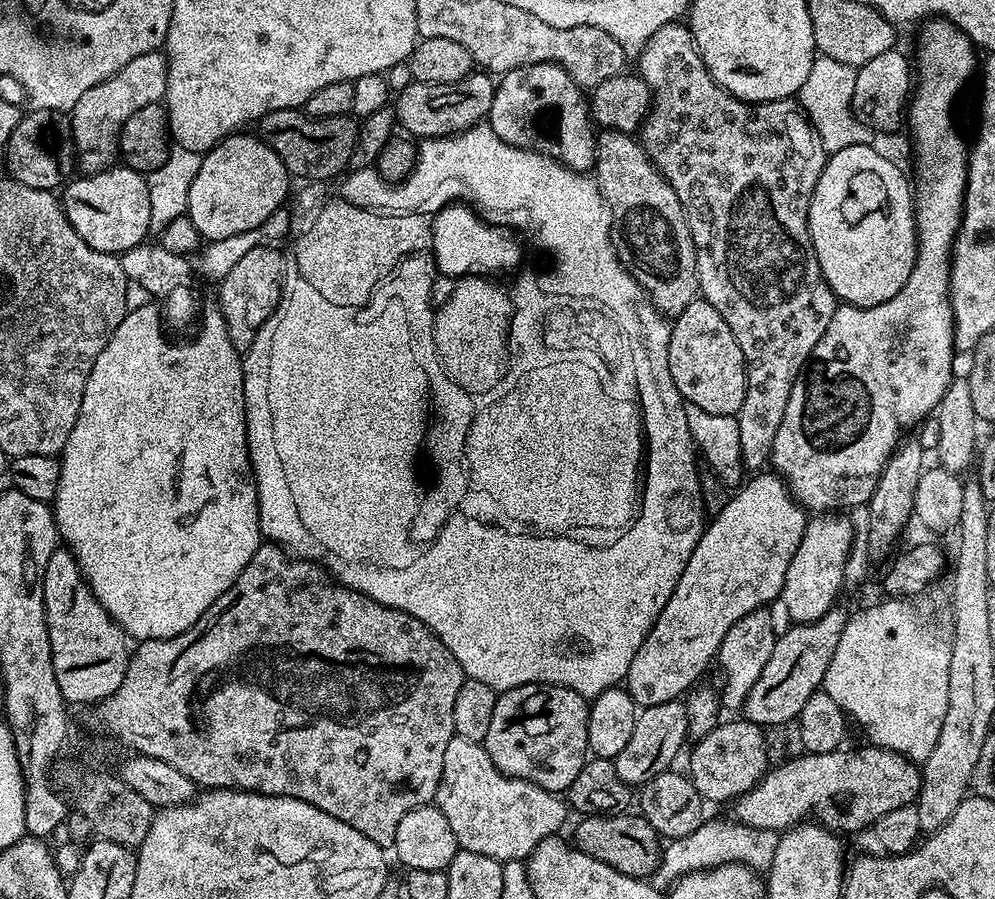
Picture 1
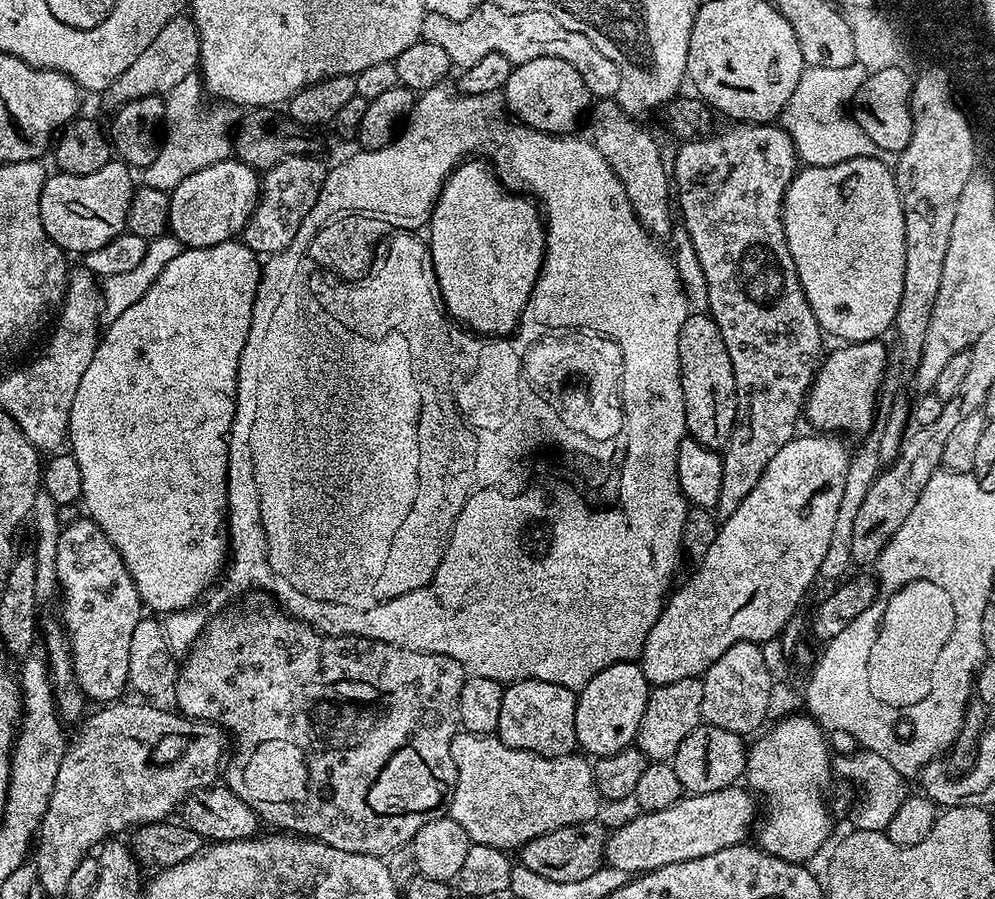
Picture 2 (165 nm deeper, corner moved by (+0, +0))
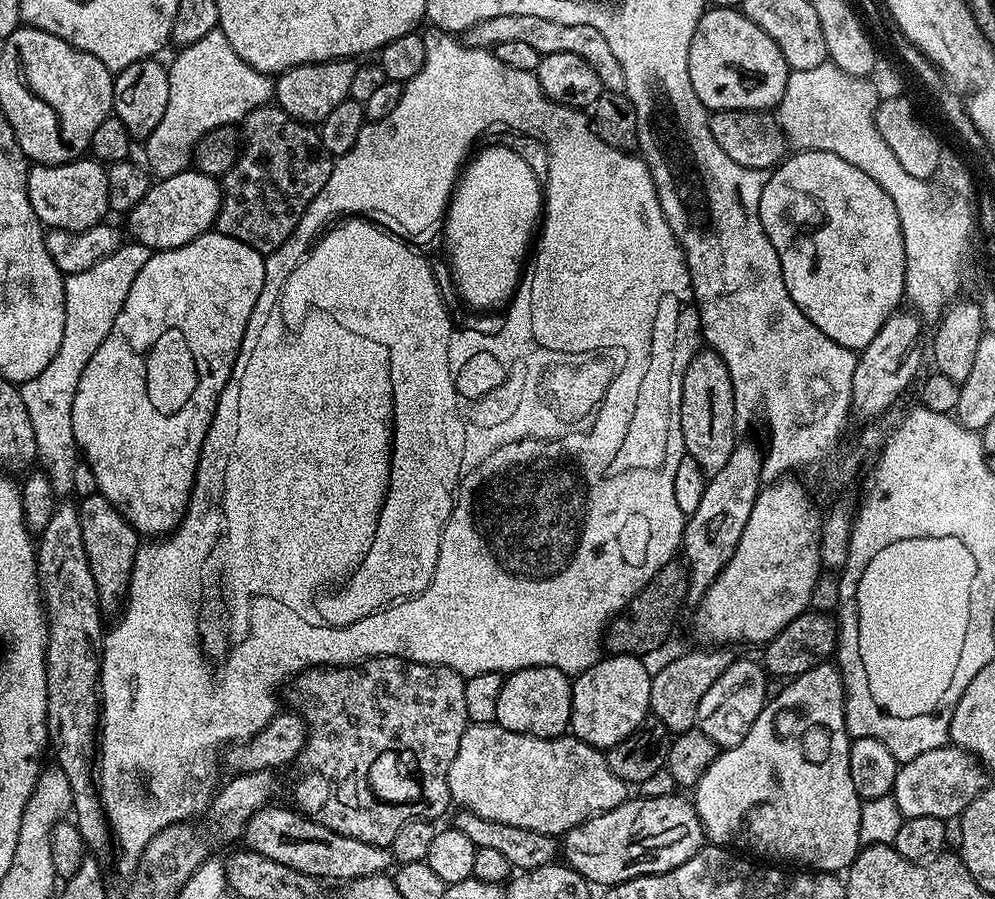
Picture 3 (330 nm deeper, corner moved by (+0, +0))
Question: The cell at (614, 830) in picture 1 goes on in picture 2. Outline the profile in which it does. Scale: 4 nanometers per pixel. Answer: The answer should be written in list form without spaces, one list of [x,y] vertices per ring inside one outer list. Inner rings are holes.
[[[599,819],[587,820],[581,824],[571,824],[570,826],[562,826],[558,830],[550,830],[546,834],[542,834],[538,838],[526,842],[518,849],[518,864],[536,872],[536,874],[542,875],[544,878],[550,879],[551,882],[564,883],[581,881],[582,878],[589,877],[606,864],[610,832],[609,829],[604,829],[600,823],[601,821]]]

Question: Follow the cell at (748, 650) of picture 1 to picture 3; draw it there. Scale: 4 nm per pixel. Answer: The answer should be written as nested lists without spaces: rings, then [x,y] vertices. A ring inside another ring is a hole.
[[[733,659],[722,674],[718,674],[718,682],[702,694],[702,702],[698,702],[698,714],[696,715],[696,727],[706,738],[714,741],[717,749],[723,750],[738,746],[742,738],[750,730],[754,718],[762,714],[764,705],[770,699],[768,692],[769,677],[763,663],[752,660]]]

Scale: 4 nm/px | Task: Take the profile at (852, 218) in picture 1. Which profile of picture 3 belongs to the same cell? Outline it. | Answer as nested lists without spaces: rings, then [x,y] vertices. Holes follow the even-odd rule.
[[[797,151],[792,155],[768,177],[760,199],[760,221],[778,254],[786,290],[798,310],[802,310],[826,338],[834,338],[838,346],[862,349],[874,342],[874,334],[882,330],[886,318],[890,318],[905,299],[906,254],[898,226],[898,210],[894,210],[890,194],[886,194],[870,174],[862,174],[858,166],[842,162],[838,154]]]

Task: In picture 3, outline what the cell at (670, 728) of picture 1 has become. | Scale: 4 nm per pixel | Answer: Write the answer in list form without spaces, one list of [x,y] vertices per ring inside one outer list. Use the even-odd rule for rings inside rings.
[[[700,646],[697,652],[684,652],[681,656],[673,658],[669,664],[664,664],[660,669],[655,669],[650,686],[650,712],[655,719],[663,722],[668,731],[673,734],[689,732],[696,727],[696,715],[698,714],[698,702],[702,702],[702,694],[718,682],[718,674],[726,670],[734,659],[720,646]]]

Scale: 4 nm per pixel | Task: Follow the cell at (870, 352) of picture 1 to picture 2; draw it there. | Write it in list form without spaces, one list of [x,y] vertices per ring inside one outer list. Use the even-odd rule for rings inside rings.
[[[863,340],[857,344],[841,343],[832,353],[821,359],[812,386],[808,389],[803,415],[820,434],[845,434],[860,432],[867,434],[872,428],[873,413],[876,411],[876,396],[883,382],[884,367],[890,356],[884,349],[885,341]]]

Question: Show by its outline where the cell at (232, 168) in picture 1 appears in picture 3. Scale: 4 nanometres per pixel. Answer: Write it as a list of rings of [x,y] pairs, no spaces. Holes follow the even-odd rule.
[[[185,170],[183,172],[179,172],[178,174],[174,174],[165,180],[157,179],[155,183],[149,187],[146,198],[142,198],[142,202],[138,202],[138,206],[134,206],[132,211],[127,213],[126,220],[128,220],[128,232],[130,235],[132,235],[129,237],[131,237],[131,239],[137,244],[144,244],[146,247],[148,247],[149,250],[163,250],[166,248],[181,248],[182,246],[186,246],[194,238],[198,238],[203,232],[209,231],[209,229],[215,225],[218,214],[220,213],[221,195],[222,184],[221,181],[217,179],[217,177],[207,176],[206,174],[202,174],[201,172],[197,172],[195,170]]]

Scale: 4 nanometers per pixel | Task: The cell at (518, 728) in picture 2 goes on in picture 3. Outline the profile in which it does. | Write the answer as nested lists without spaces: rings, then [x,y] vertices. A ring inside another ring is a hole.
[[[534,666],[504,676],[502,694],[498,694],[495,723],[506,730],[534,738],[565,735],[572,722],[572,680],[569,673],[554,666]]]

